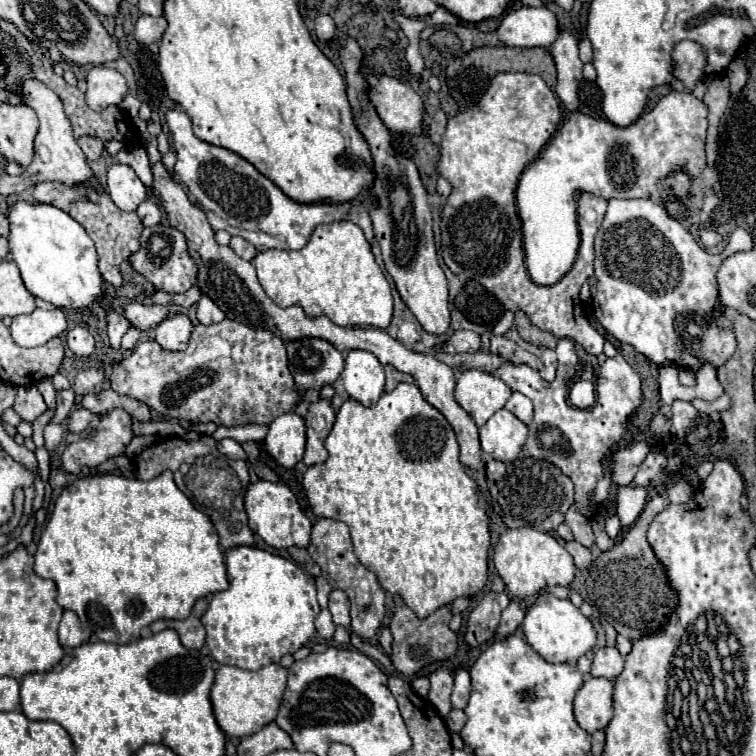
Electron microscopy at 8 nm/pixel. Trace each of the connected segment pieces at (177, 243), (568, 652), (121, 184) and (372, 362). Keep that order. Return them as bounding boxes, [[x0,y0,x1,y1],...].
[[130,222,196,294],[522,594,596,662],[106,164,148,212],[340,350,384,408]]

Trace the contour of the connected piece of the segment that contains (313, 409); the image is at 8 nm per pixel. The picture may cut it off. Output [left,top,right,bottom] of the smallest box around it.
[304,400,336,466]

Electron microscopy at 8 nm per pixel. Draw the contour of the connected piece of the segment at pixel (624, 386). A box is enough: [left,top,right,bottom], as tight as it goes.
[492,338,640,512]

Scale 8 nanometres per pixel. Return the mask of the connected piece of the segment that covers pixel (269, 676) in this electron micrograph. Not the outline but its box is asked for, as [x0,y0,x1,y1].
[210,664,286,738]

